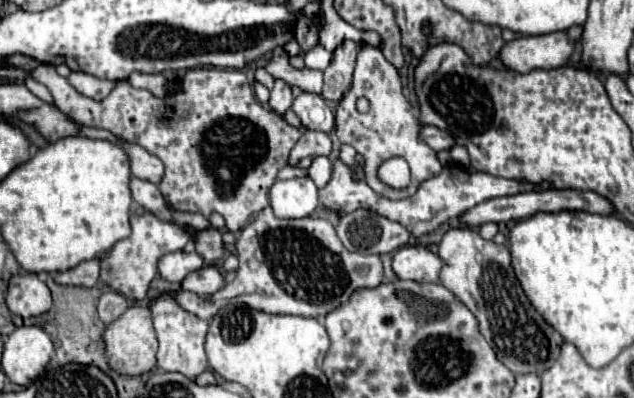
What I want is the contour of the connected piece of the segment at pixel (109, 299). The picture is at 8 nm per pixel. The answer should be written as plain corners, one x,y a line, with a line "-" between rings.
106,289
106,291
100,295
98,315
100,315
100,319
102,319
106,325
112,323
114,319
118,319
126,309
128,309
128,299
126,299
122,293
112,291
112,289

